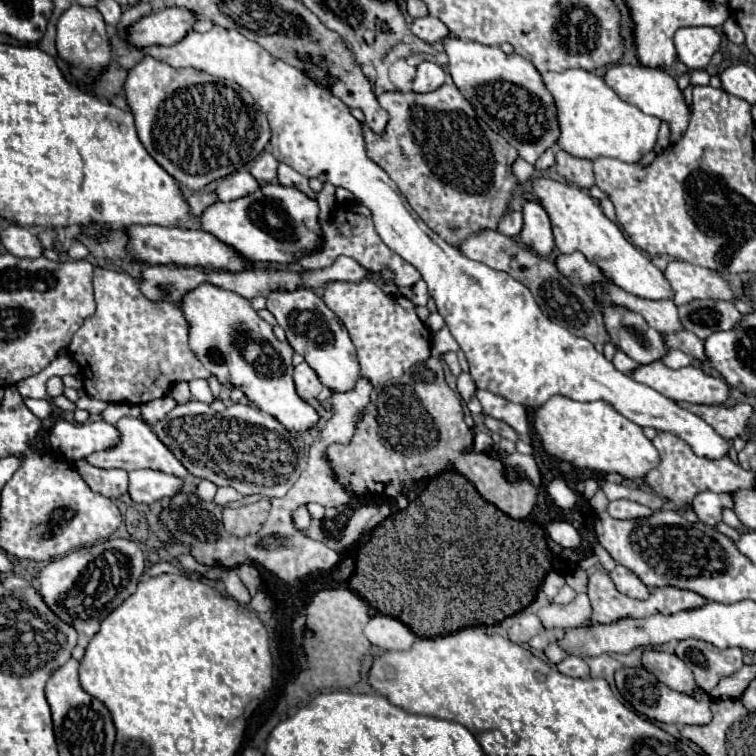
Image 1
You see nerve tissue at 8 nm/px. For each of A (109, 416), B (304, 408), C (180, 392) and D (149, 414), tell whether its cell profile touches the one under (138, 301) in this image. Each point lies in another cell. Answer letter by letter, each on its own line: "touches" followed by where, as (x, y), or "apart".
A: touches (125, 402)
B: touches (189, 343)
C: touches (174, 383)
D: touches (153, 399)

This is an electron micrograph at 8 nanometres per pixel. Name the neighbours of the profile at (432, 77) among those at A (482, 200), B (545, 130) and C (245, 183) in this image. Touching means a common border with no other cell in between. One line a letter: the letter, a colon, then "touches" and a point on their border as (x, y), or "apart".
A: touches (428, 90)
B: touches (446, 71)
C: apart

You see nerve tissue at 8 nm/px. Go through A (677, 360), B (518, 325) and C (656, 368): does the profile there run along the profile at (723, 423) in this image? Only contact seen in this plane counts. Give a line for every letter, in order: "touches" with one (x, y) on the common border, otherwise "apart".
A: apart
B: touches (702, 419)
C: touches (699, 403)

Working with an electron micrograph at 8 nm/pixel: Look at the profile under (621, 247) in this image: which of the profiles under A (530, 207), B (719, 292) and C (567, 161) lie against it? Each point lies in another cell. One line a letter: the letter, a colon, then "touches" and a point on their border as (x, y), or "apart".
A: touches (549, 220)
B: touches (669, 284)
C: touches (575, 185)

